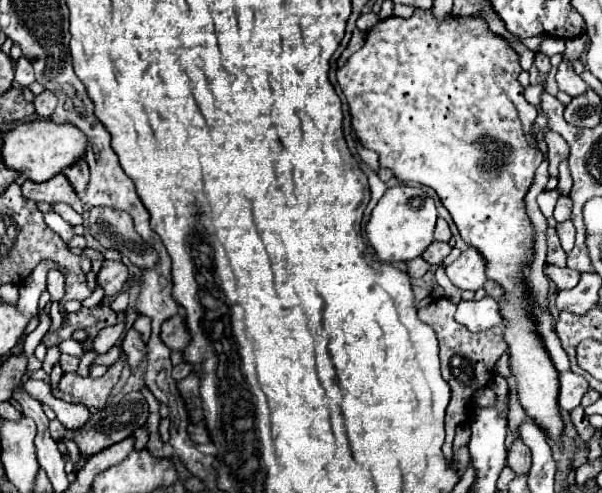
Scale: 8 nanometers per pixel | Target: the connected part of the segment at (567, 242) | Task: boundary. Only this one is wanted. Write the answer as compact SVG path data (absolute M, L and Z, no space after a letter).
M563 221L563 223L557 223L557 235L561 239L561 247L569 253L573 249L573 243L575 243L575 227L571 221Z

